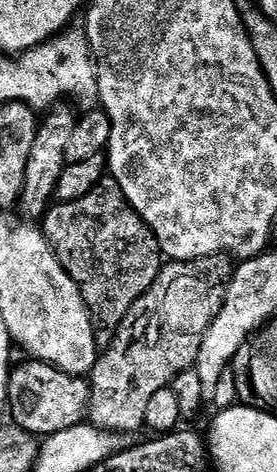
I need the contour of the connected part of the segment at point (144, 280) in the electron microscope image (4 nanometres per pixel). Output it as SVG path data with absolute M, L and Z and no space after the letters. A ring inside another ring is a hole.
M105 178L77 202L55 202L42 217L43 235L57 254L61 266L79 284L81 294L98 329L100 345L107 346L129 310L153 286L165 257L153 230L133 210L121 186Z

